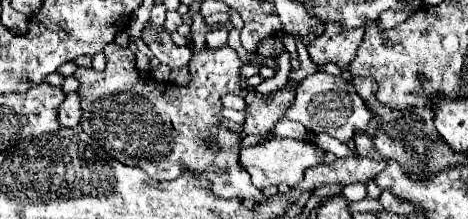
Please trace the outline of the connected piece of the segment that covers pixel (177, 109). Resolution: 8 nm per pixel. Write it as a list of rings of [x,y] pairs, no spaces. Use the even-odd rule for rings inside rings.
[[[112,41],[104,47],[104,55],[104,71],[78,67],[74,77],[80,81],[76,91],[82,111],[80,127],[96,139],[110,157],[124,165],[140,167],[154,181],[170,181],[192,173],[208,179],[218,197],[250,197],[256,203],[266,201],[238,163],[242,135],[220,127],[224,119],[220,113],[220,97],[228,91],[240,91],[240,69],[244,65],[230,45],[220,49],[210,49],[206,45],[202,51],[194,53],[188,63],[190,83],[184,87],[160,83],[144,75],[140,77],[130,47],[120,47]],[[210,145],[218,145],[218,151],[214,153]]]

